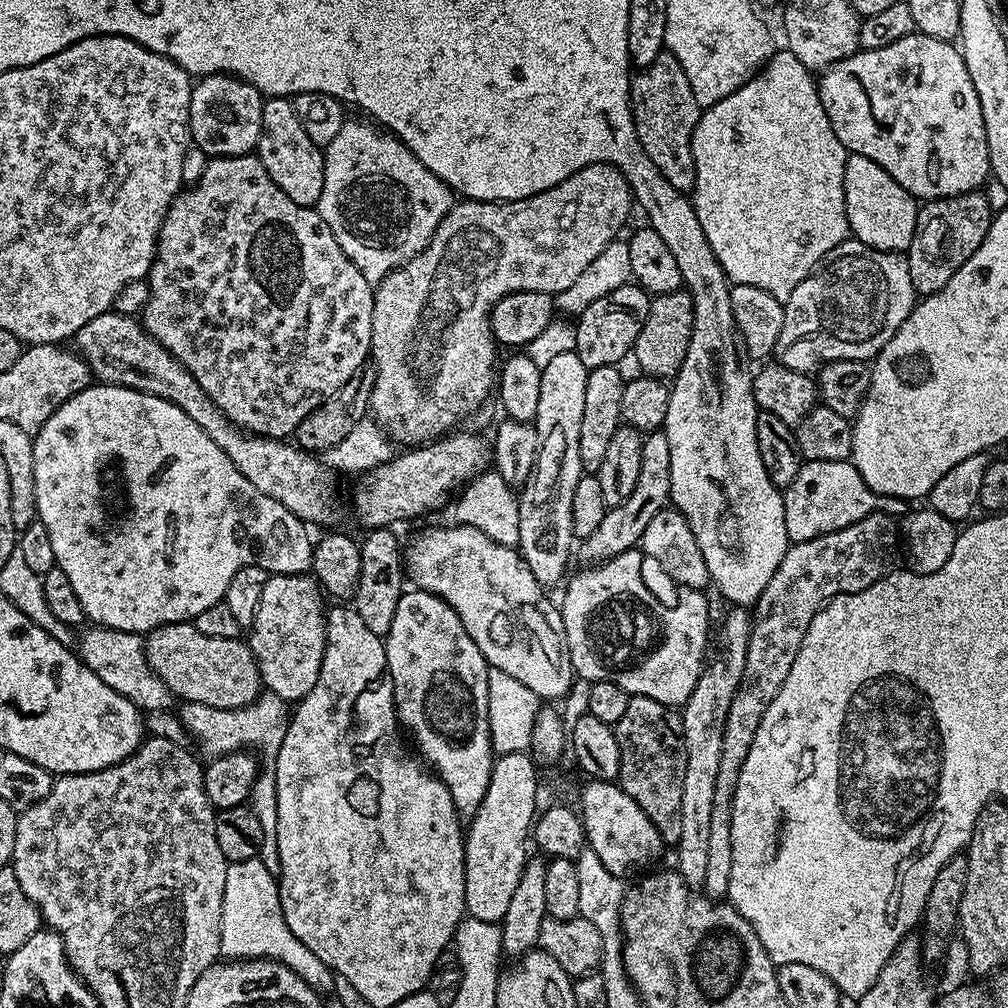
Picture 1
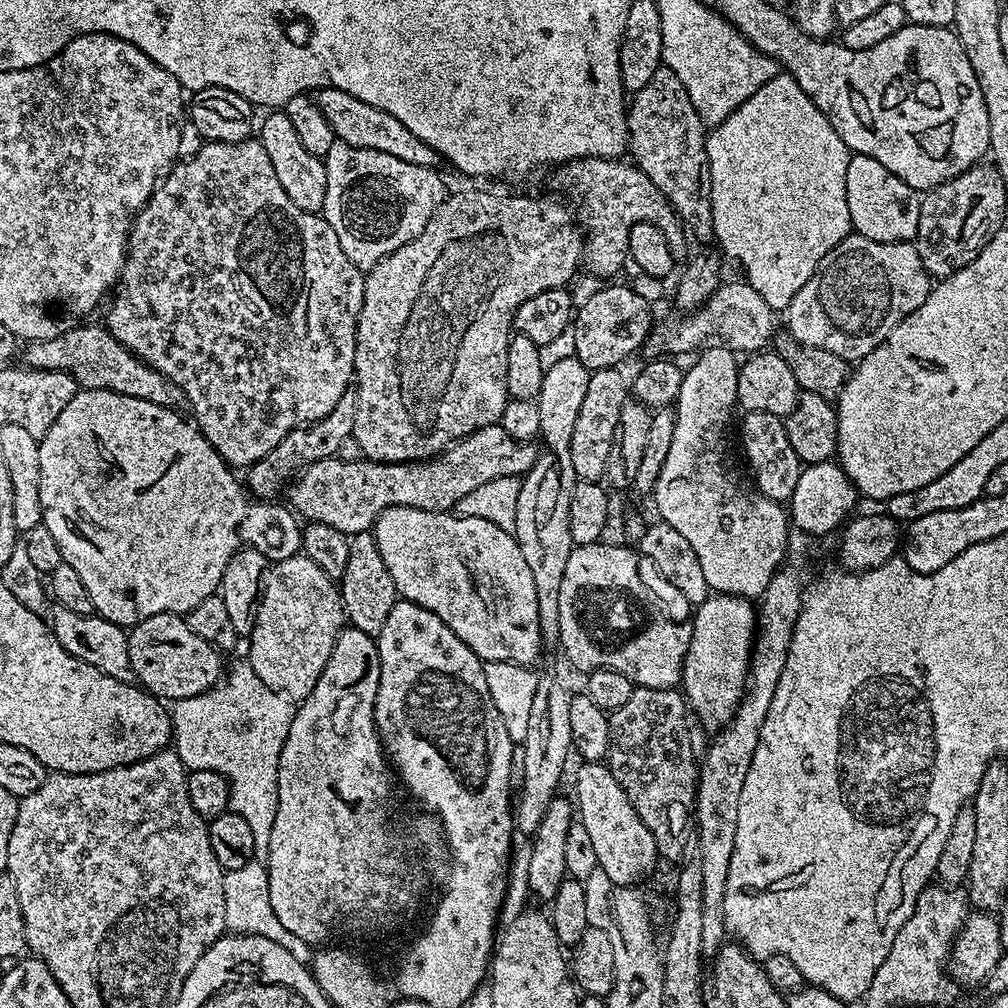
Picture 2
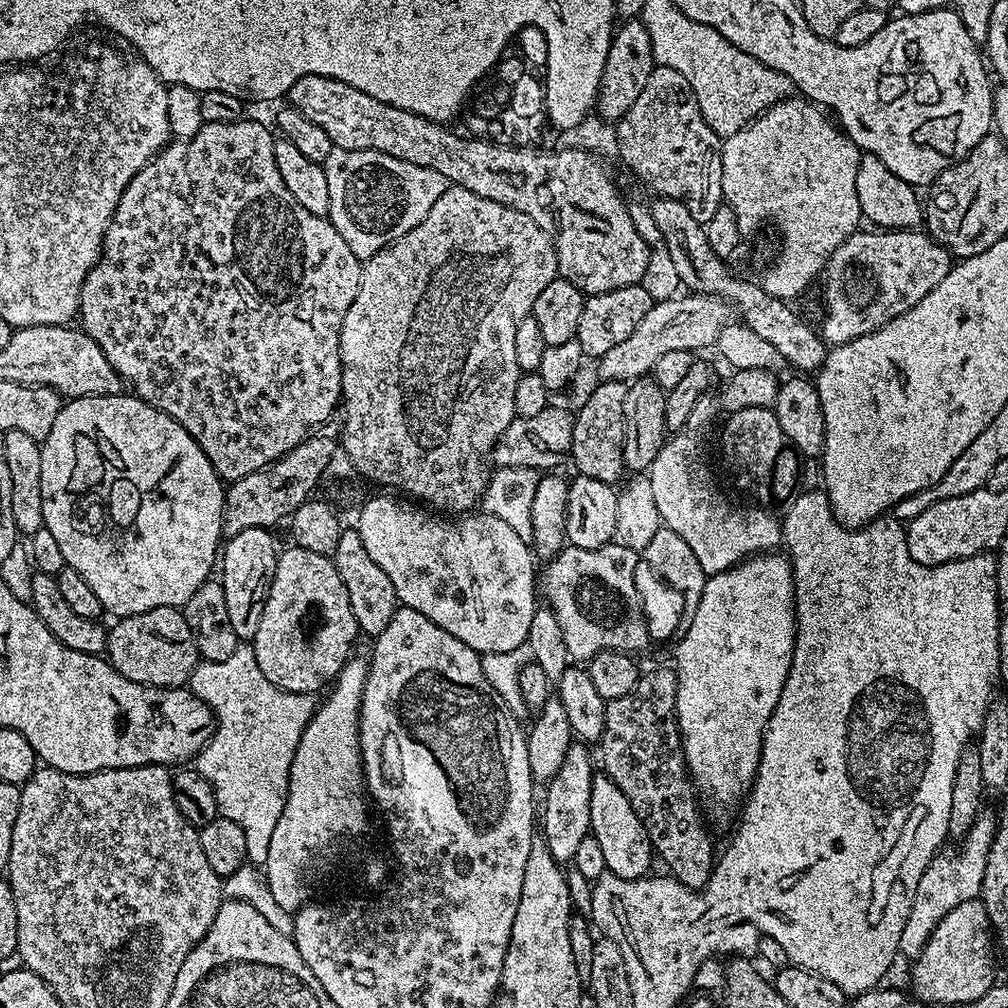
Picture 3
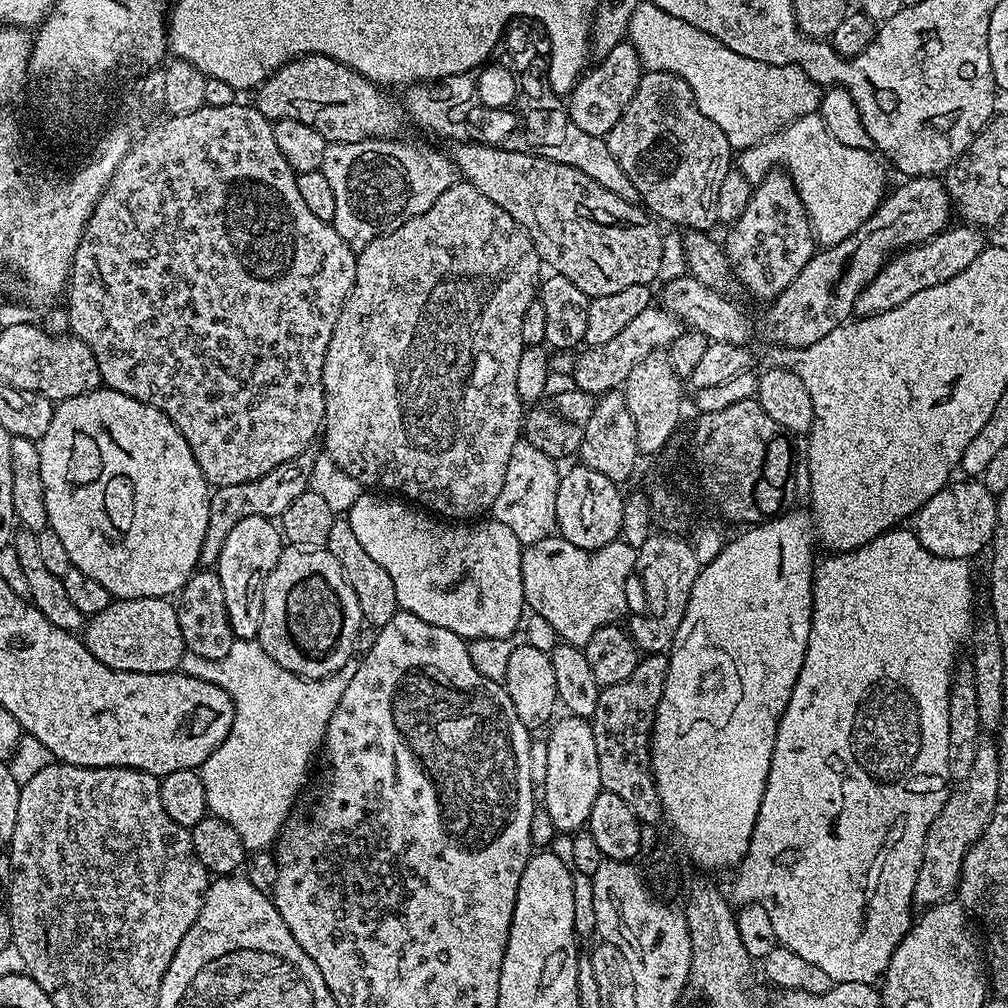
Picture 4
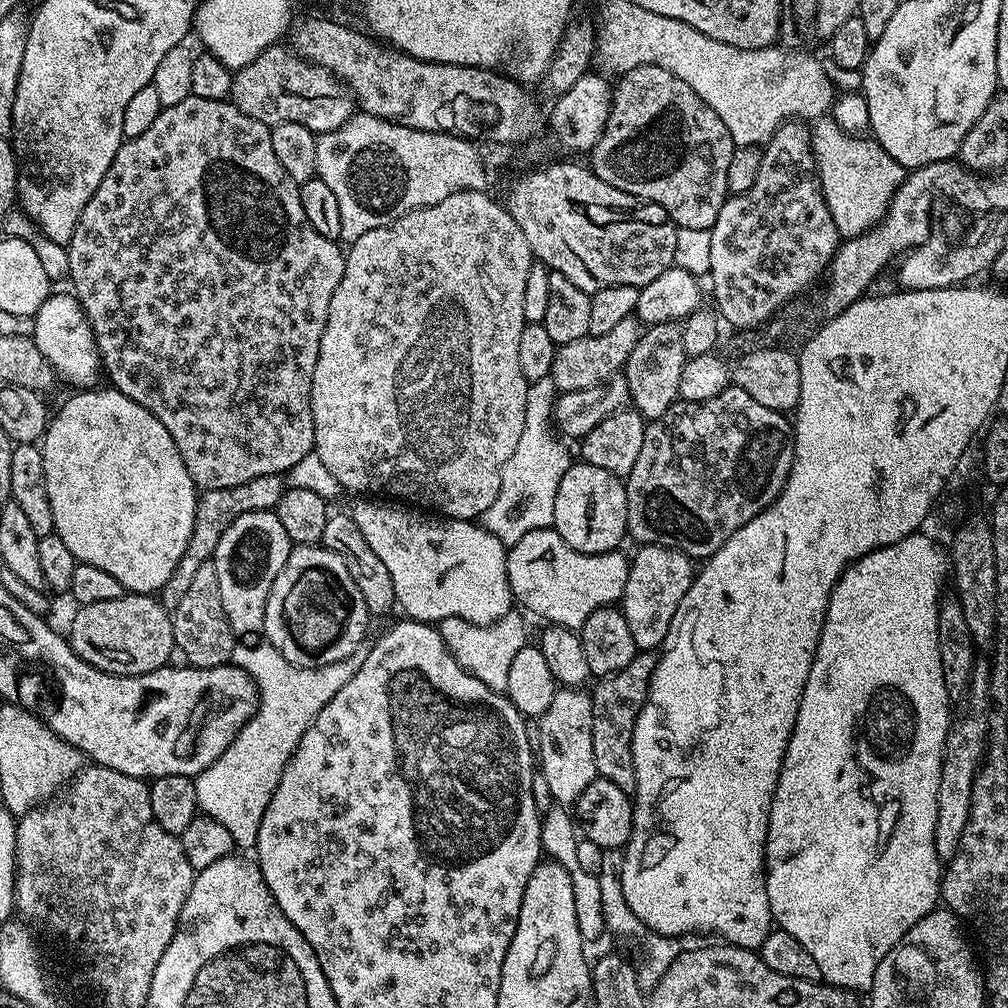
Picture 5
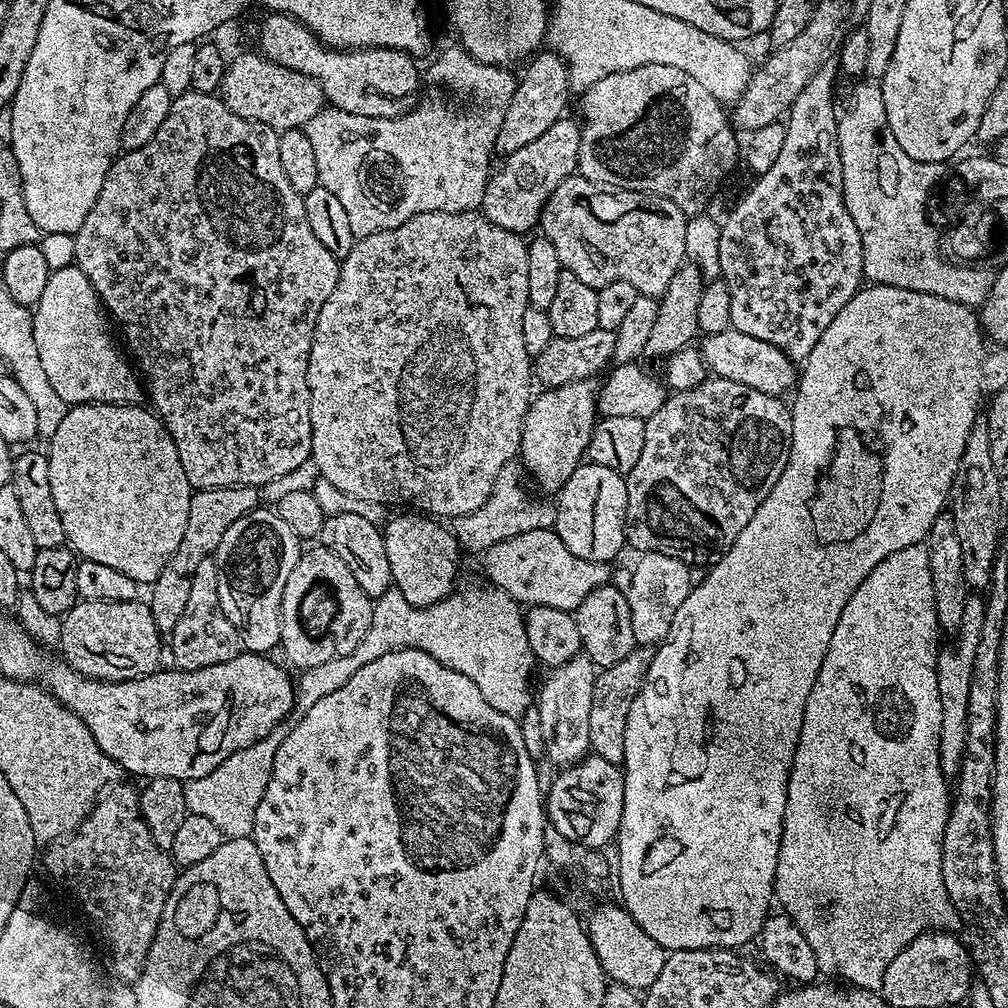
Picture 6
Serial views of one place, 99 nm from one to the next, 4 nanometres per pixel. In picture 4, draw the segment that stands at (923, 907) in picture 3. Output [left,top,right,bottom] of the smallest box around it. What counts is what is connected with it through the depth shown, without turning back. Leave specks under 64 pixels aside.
[912,738,999,905]

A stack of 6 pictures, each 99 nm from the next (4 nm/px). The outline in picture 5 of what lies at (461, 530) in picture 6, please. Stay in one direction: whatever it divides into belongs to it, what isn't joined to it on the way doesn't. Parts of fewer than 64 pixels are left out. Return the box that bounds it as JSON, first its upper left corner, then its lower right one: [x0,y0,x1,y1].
[483,376,574,546]

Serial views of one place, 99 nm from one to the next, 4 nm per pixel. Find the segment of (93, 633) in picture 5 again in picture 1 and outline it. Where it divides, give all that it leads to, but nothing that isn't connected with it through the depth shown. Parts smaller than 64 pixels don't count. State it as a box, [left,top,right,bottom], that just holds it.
[144,623,262,710]

